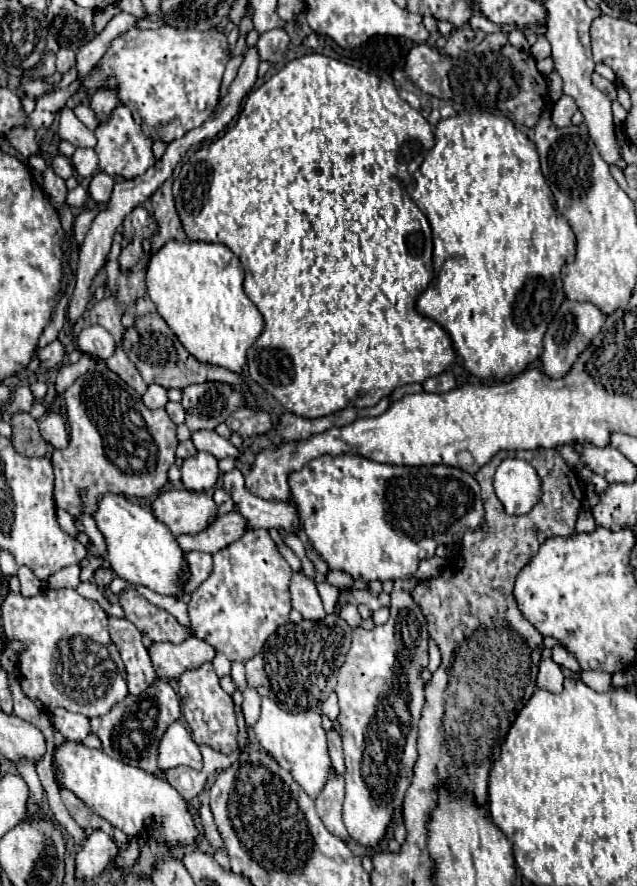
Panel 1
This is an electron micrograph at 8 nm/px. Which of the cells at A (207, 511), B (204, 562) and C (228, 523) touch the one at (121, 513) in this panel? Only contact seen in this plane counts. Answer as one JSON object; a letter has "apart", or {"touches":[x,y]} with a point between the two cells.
{"A":{"touches":[162,523]},"B":{"touches":[187,573]},"C":{"touches":[179,544]}}

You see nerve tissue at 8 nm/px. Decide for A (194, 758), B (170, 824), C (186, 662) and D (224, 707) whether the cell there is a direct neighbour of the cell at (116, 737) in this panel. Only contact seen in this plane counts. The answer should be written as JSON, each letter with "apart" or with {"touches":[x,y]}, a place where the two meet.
{"A":{"touches":[159,743]},"B":{"touches":[128,763]},"C":{"touches":[163,678]},"D":{"touches":[179,702]}}

